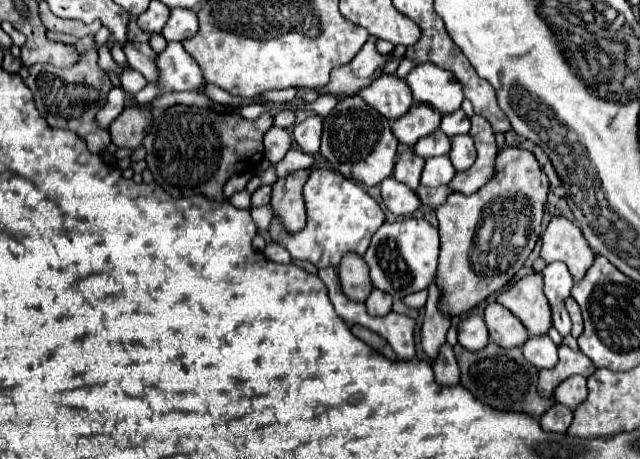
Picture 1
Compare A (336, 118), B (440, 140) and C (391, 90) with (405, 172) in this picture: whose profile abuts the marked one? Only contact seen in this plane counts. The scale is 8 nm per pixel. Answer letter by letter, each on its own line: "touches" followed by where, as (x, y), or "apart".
A: touches (394, 164)
B: touches (417, 154)
C: apart

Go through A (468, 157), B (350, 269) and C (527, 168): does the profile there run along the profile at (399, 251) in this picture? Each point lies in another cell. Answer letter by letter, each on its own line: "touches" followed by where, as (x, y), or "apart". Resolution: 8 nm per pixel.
A: apart
B: touches (369, 271)
C: touches (437, 260)

